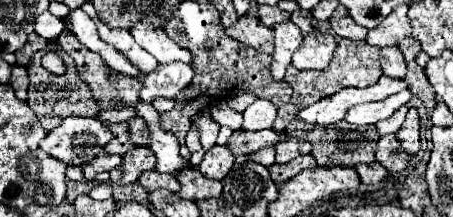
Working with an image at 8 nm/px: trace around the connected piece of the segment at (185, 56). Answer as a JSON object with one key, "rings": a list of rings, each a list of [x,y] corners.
{"rings":[[[138,23],[130,29],[132,37],[136,43],[146,49],[152,57],[158,59],[158,63],[172,63],[172,61],[182,61],[186,65],[194,65],[192,53],[184,47],[178,47],[166,33],[164,29],[152,29],[144,23]]]}

